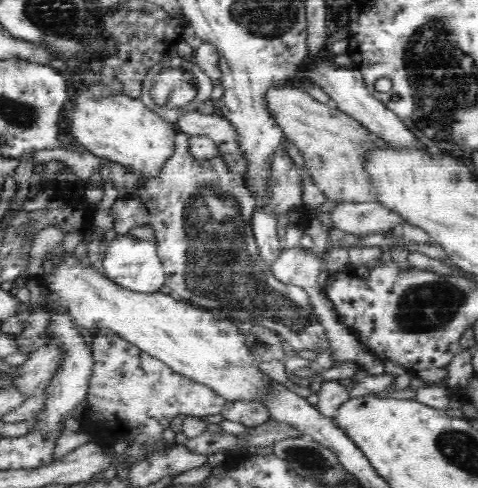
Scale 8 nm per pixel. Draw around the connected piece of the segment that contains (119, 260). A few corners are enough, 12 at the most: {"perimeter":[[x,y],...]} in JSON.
{"perimeter":[[118,237],[103,265],[110,282],[158,294],[166,273],[148,240]]}

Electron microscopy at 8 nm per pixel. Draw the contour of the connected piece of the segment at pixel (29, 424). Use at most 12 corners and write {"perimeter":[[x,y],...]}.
{"perimeter":[[68,315],[52,331],[72,348],[23,436],[56,445],[64,422],[86,404],[95,360]]}

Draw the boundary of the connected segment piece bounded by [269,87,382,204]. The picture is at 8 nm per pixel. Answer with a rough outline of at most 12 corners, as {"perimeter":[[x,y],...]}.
{"perimeter":[[270,92],[287,142],[335,203],[381,203],[380,151],[349,113]]}

